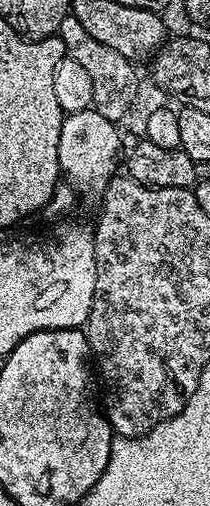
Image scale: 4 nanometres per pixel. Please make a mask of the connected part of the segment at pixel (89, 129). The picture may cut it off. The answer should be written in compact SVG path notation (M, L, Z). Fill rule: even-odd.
M95 109L66 115L61 124L59 169L66 185L87 198L102 199L105 188L116 177L115 161L119 158L119 129L116 123L105 120Z

